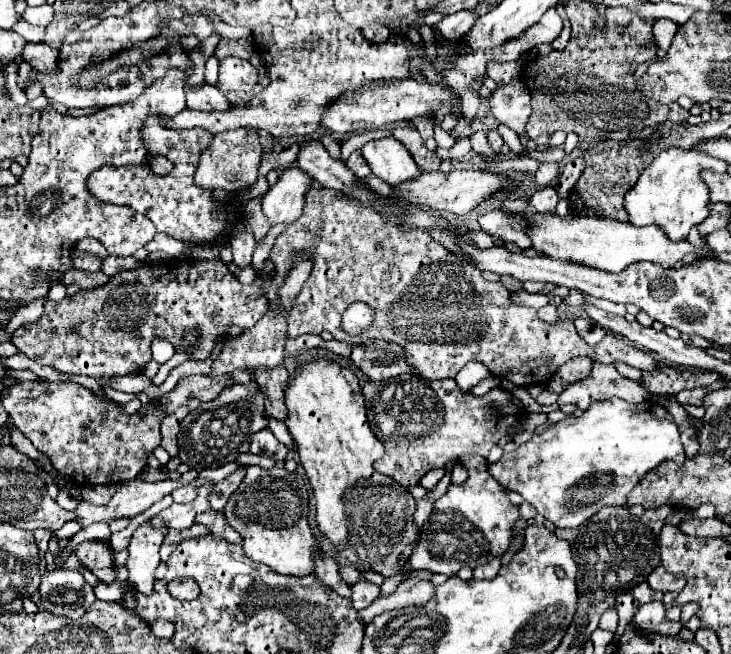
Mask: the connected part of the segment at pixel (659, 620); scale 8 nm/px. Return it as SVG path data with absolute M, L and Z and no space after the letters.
M648 602L638 606L634 618L630 620L638 630L646 630L646 634L678 634L682 624L680 622L670 622L664 616L664 604L662 602Z

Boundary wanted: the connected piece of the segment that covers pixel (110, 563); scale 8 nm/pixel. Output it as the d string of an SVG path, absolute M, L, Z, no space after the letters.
M82 542L76 548L76 556L100 582L112 584L116 580L112 546L108 542Z

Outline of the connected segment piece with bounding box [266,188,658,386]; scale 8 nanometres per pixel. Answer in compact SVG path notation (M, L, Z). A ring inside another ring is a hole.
M328 188L310 190L304 198L304 214L300 216L300 220L294 226L288 226L288 230L276 238L270 252L270 260L276 266L276 276L270 282L266 282L268 302L276 298L276 288L278 284L282 284L282 278L290 268L292 250L302 250L302 248L312 252L314 268L310 278L302 286L302 292L296 296L290 316L286 318L288 338L298 338L302 334L320 334L322 330L326 330L334 336L334 340L342 342L348 342L352 338L362 338L366 342L368 340L396 342L404 346L406 360L418 370L420 376L428 380L456 378L460 368L472 360L486 364L494 376L510 380L516 386L532 386L532 384L542 386L554 376L554 370L558 370L558 366L566 364L576 356L588 356L592 362L600 364L624 362L632 368L640 368L642 372L658 370L658 362L650 352L644 352L628 344L620 336L606 334L602 342L598 342L596 346L588 346L582 338L578 338L572 320L566 318L558 320L556 324L542 322L536 310L514 306L508 300L510 292L500 282L498 284L486 282L478 268L474 268L460 256L452 254L442 244L434 242L430 234L424 234L420 230L400 230L394 224L386 226L386 222L378 212L364 208L356 200L350 200L338 194L336 190ZM354 302L364 302L376 312L376 318L370 324L370 328L358 336L346 334L340 326L342 314Z

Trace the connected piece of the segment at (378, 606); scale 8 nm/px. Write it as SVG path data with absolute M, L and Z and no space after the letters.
M404 580L392 594L380 594L370 606L360 610L362 624L368 626L376 614L384 614L386 610L400 610L408 606L422 606L434 596L434 586L428 580Z

